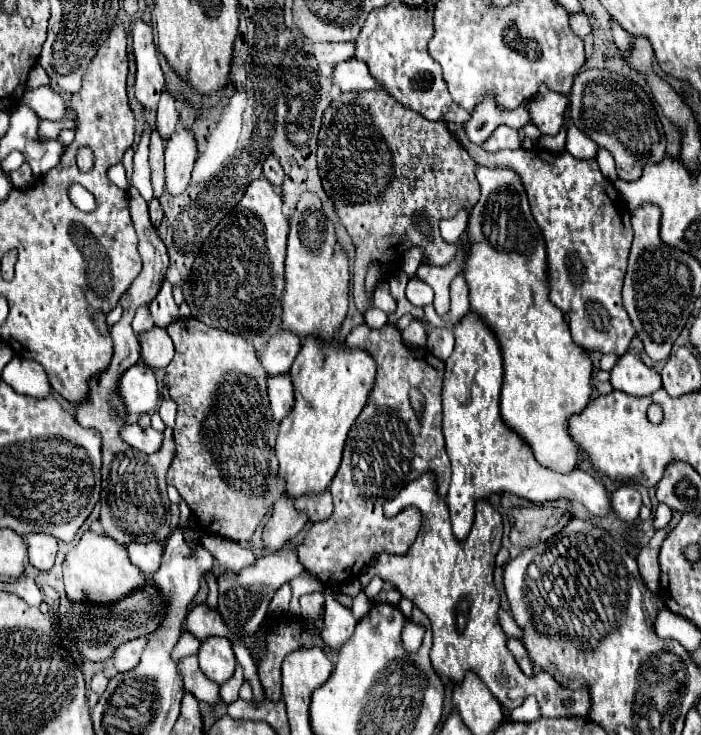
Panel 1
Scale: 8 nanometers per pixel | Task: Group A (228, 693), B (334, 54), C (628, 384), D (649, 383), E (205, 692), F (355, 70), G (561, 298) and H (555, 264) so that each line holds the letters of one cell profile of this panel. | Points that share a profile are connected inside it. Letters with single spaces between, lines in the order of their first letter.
A
B
C D
E
F
G H

